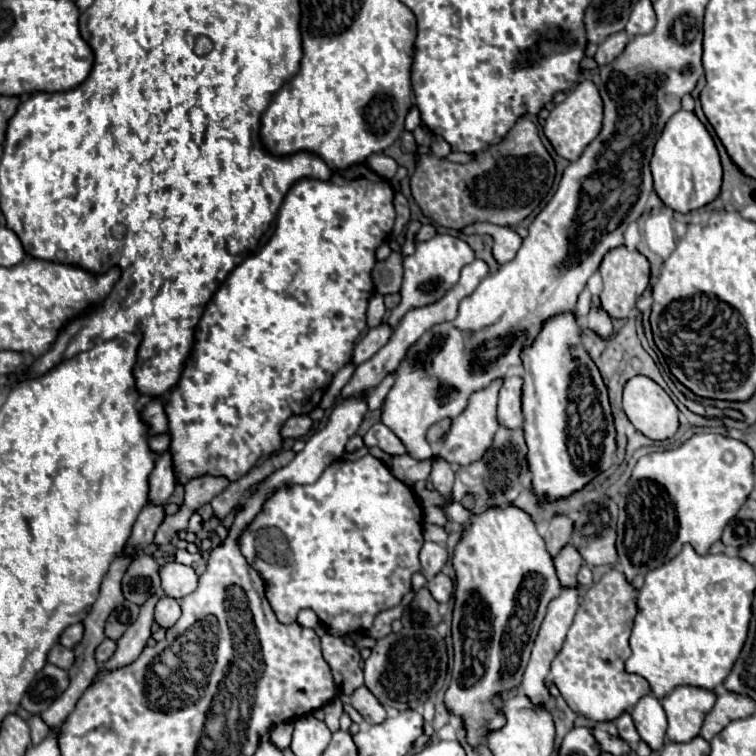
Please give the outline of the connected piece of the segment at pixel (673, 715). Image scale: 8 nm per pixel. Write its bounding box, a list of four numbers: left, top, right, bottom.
[661,686,717,742]

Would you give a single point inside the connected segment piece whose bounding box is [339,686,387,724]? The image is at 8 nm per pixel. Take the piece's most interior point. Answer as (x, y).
(363, 701)

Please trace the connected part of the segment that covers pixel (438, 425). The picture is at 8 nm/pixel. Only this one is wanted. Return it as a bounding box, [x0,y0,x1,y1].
[427,418,451,442]

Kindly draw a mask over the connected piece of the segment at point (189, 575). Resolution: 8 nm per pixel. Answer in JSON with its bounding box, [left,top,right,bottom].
[159,562,197,600]

